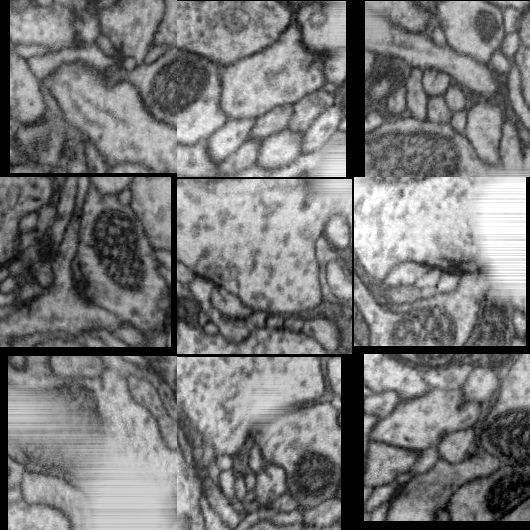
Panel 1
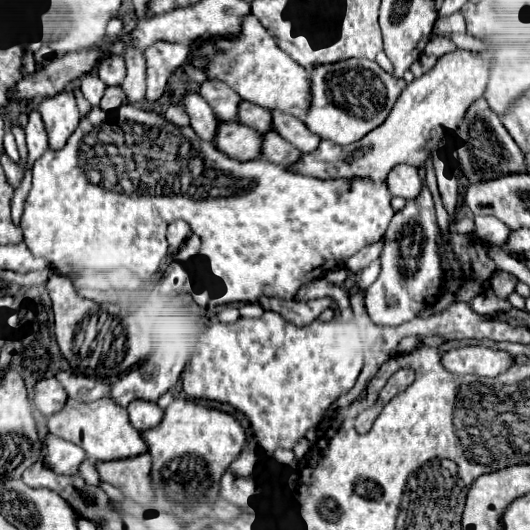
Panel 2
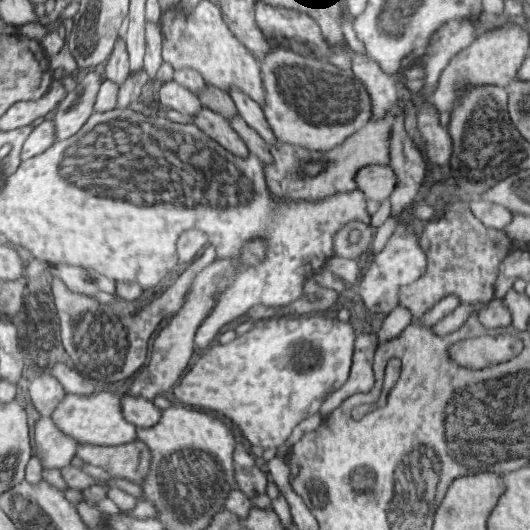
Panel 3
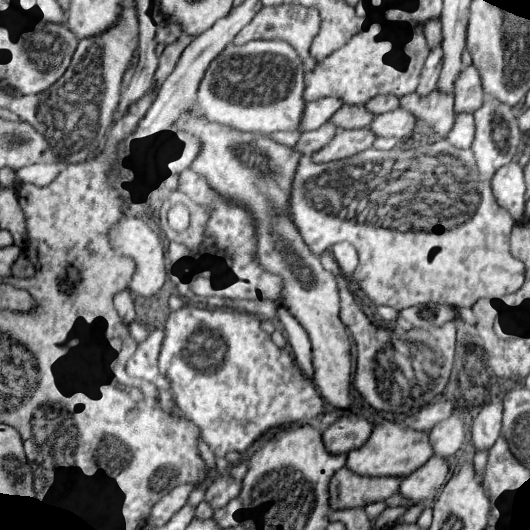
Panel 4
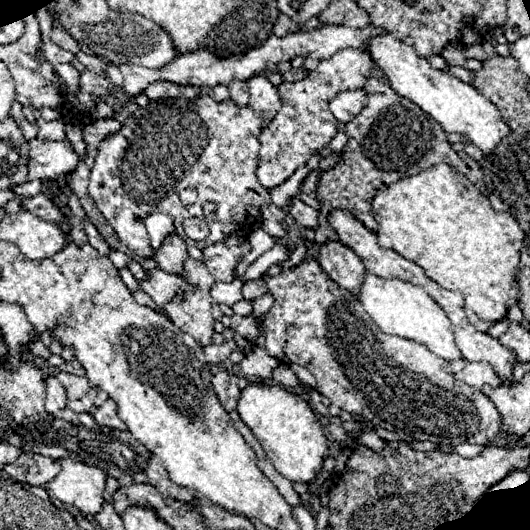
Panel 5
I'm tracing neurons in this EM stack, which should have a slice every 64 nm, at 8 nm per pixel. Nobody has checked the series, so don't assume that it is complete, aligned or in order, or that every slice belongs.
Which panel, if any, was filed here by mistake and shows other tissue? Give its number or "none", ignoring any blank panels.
5

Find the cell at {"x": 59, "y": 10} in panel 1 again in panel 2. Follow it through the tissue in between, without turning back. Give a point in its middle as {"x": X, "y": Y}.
{"x": 480, "y": 20}

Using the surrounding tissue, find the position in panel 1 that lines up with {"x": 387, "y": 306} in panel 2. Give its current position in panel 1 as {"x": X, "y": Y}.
{"x": 141, "y": 301}

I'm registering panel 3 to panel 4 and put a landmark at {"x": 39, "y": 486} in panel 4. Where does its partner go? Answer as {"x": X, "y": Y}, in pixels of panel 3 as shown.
{"x": 421, "y": 529}

